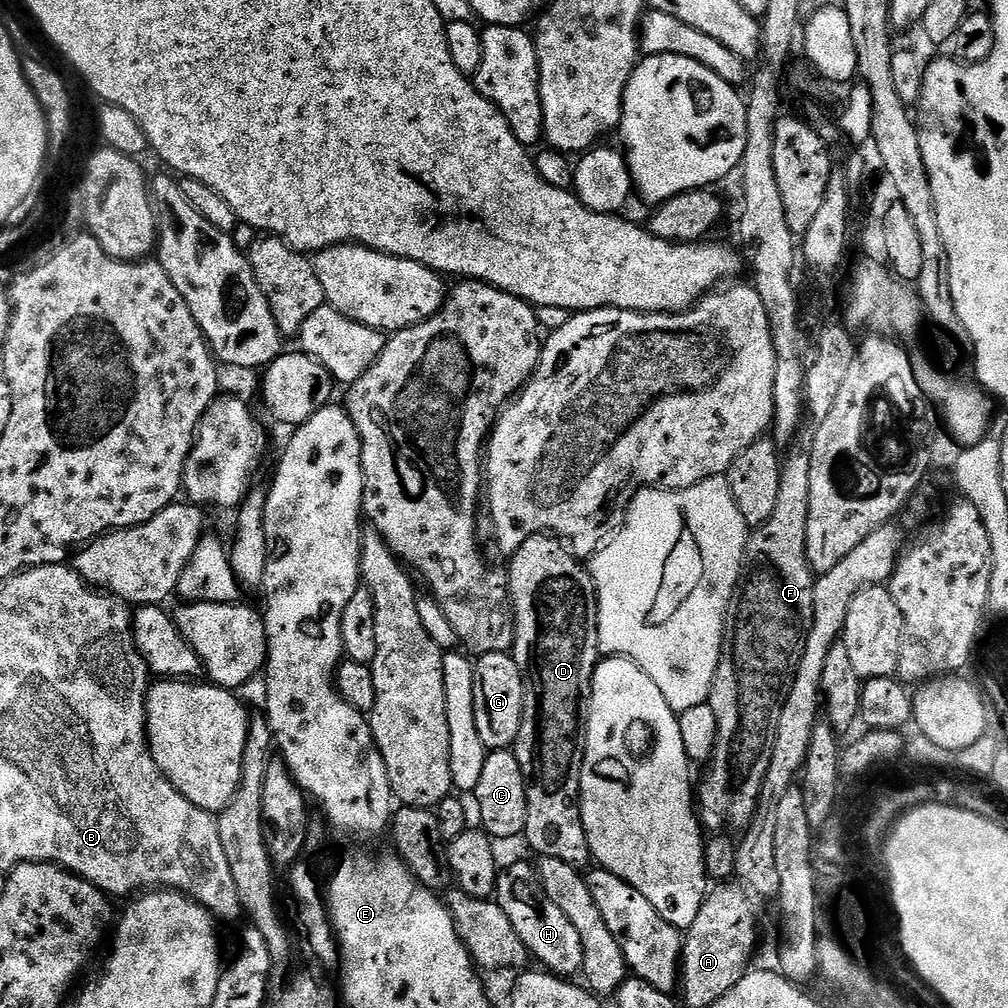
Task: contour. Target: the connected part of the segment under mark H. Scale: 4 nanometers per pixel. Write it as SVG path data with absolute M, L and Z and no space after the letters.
M512 864L508 869L501 871L496 877L496 894L494 897L500 909L510 918L510 926L522 938L529 957L536 960L541 969L547 970L554 976L572 978L583 969L582 938L578 938L578 930L570 923L570 918L554 906L554 901L546 895L542 887L537 865Z

